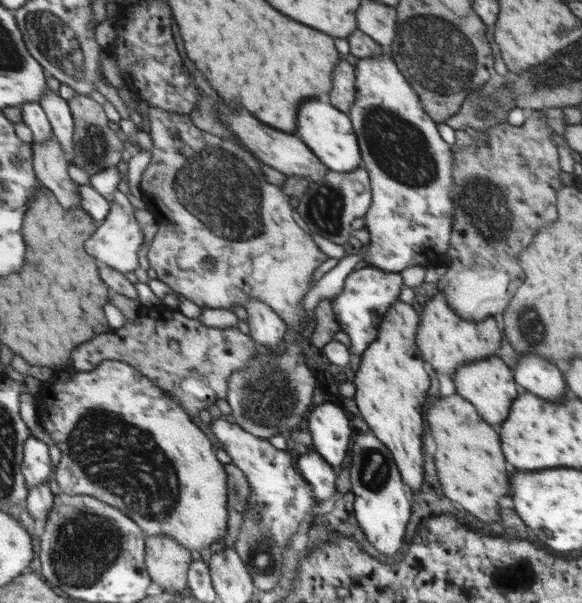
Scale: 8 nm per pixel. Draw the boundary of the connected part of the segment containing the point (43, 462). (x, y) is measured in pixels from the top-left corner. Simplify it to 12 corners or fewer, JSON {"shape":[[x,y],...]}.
{"shape":[[25,444],[23,473],[31,489],[52,480],[50,446]]}

